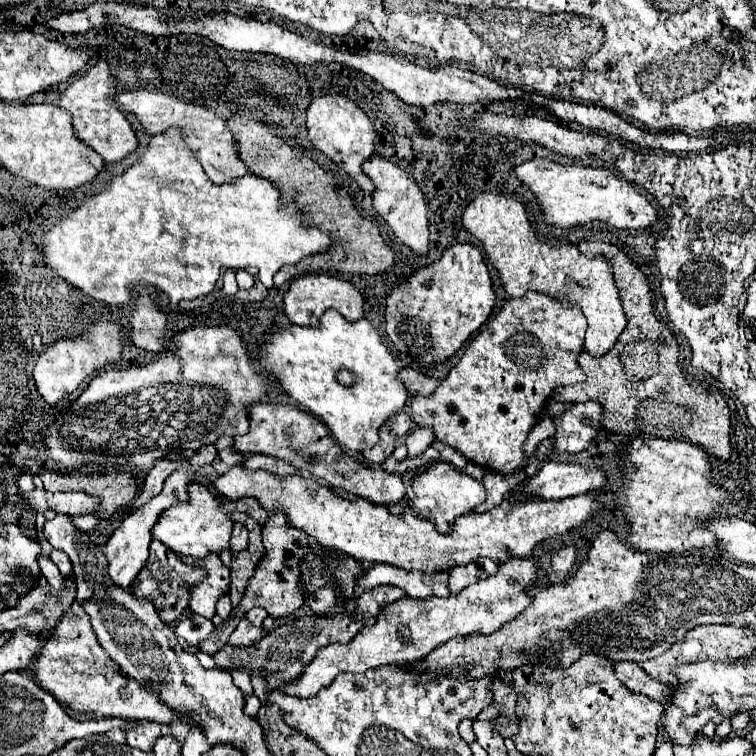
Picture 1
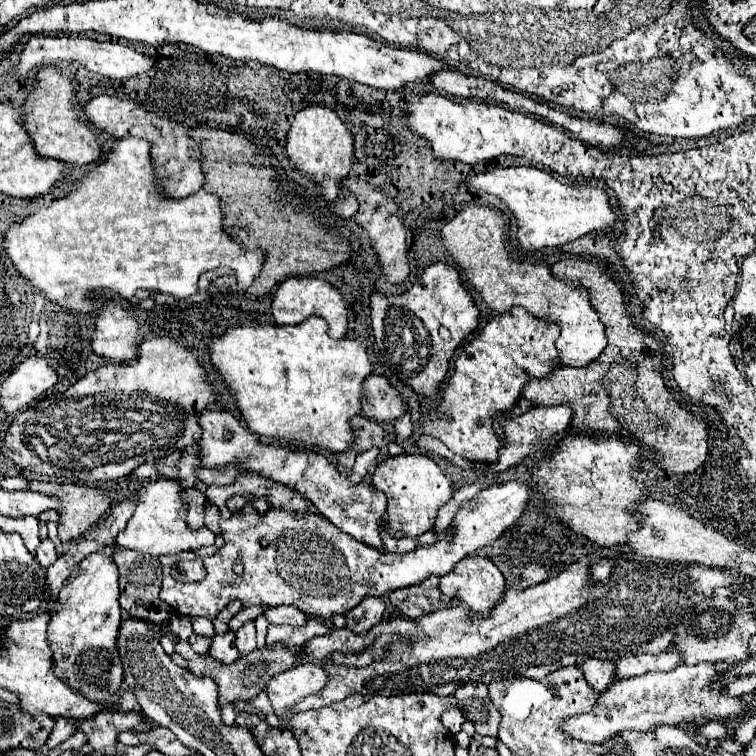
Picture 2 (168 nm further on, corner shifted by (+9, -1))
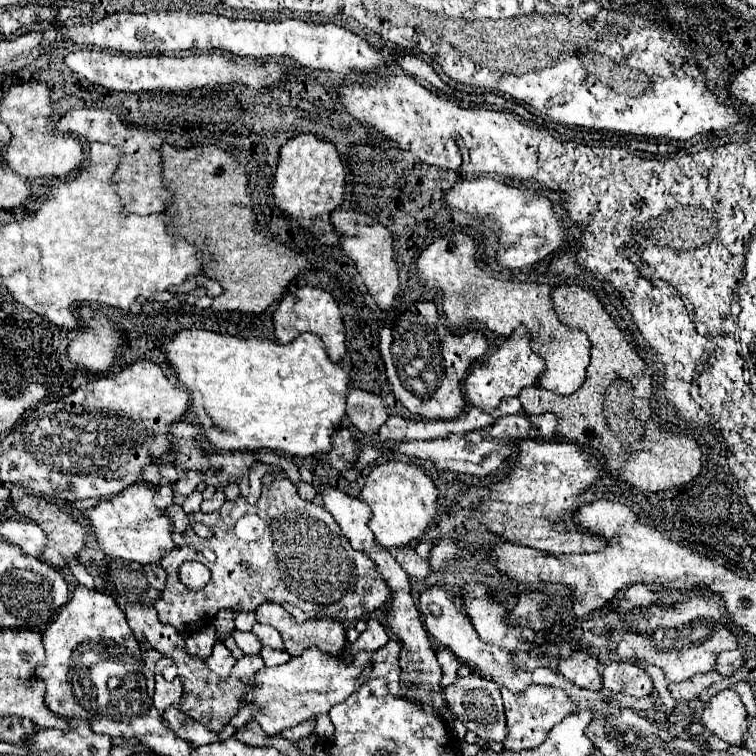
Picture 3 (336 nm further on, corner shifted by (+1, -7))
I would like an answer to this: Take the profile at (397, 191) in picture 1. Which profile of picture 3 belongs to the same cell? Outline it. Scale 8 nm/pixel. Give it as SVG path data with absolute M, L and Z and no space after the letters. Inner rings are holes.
M340 207L332 213L332 225L340 233L342 251L354 261L354 267L358 269L360 277L364 279L364 285L368 287L368 293L374 297L376 305L384 311L390 309L392 301L396 297L398 285L400 285L398 283L398 267L394 261L394 237L392 237L392 233L384 225L380 225L378 221L370 219L368 215L348 211L344 207Z

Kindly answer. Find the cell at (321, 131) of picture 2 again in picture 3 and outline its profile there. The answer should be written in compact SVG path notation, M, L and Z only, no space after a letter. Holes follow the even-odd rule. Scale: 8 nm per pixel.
M298 135L280 149L280 161L272 179L274 207L300 229L316 237L322 245L338 245L338 231L330 223L330 213L340 207L344 195L344 167L334 143L316 135Z

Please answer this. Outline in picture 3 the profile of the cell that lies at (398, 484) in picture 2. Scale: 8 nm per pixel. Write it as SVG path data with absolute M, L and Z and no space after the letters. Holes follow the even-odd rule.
M388 461L370 471L360 491L360 499L372 509L370 529L376 543L384 549L392 549L404 547L406 543L418 539L424 529L432 525L436 515L438 489L422 467L414 467L412 463Z

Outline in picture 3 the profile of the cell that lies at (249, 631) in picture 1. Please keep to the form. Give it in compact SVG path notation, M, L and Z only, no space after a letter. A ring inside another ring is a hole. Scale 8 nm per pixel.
M216 643L212 655L206 659L208 669L210 669L212 673L216 673L218 677L222 677L222 679L226 679L226 677L230 675L234 663L236 663L236 659L232 657L232 653L226 649L224 643Z

